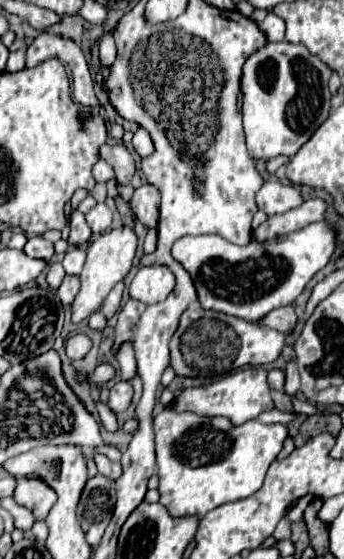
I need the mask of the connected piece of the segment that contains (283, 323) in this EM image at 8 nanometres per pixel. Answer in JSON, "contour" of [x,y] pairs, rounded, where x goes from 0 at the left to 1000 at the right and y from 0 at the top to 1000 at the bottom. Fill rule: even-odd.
{"contour":[[[846,546],[834,549],[811,549],[811,553],[794,553],[782,564],[770,564],[753,581],[770,581],[782,589],[799,589],[799,592],[817,592],[817,596],[840,596],[852,589],[863,574],[863,564],[852,556]]]}

